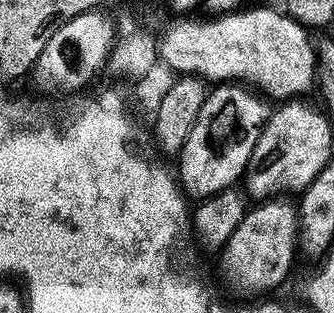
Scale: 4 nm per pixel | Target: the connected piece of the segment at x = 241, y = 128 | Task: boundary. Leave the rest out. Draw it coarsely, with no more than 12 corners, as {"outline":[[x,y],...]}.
{"outline":[[242,83],[211,88],[177,176],[248,169],[268,108]]}

